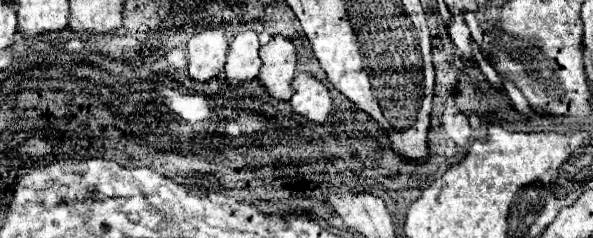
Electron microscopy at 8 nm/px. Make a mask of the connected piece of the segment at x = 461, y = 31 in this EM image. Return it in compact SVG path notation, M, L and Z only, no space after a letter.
M450 16L448 32L452 36L452 42L454 42L456 50L462 56L468 56L472 60L474 56L472 56L472 48L470 48L470 30L468 30L468 26L464 24L464 20L460 16Z

